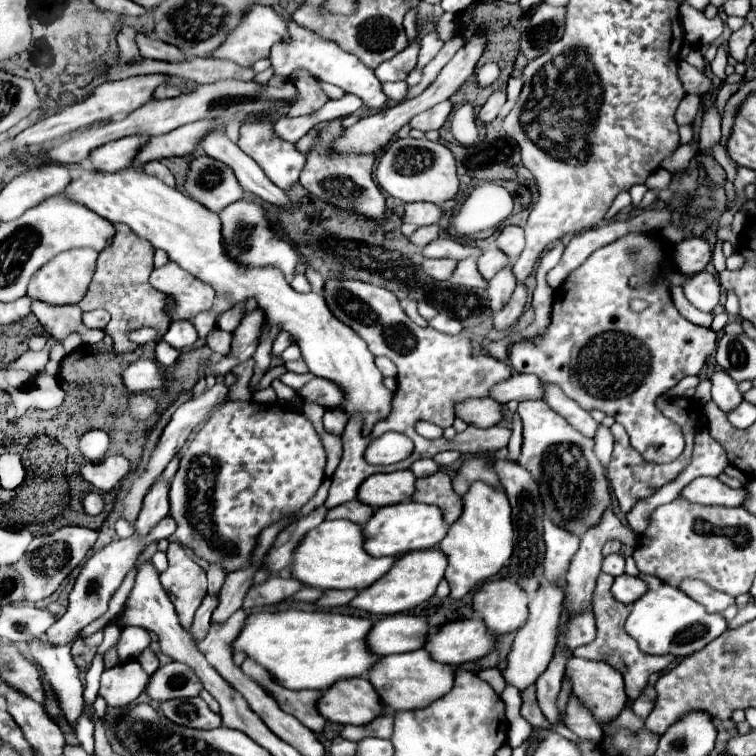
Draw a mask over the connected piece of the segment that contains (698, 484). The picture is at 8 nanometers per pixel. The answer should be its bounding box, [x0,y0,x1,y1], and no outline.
[680,476,746,506]

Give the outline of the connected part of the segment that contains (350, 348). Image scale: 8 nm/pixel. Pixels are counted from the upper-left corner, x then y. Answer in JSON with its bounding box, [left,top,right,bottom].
[64,168,392,436]

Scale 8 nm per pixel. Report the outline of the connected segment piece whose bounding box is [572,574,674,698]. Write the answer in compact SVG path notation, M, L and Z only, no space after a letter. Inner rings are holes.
M600 574L598 582L596 582L596 590L594 590L594 616L596 616L596 628L598 628L598 638L594 642L590 642L588 646L576 648L572 654L582 656L582 658L590 658L590 660L602 660L608 662L610 666L614 666L616 670L622 672L624 682L626 682L626 694L630 698L638 698L642 688L648 684L650 676L656 672L664 672L668 668L668 664L674 660L672 654L650 655L644 654L638 646L636 640L624 630L624 622L628 618L628 606L620 604L612 598L610 586L614 582L614 576L610 574Z

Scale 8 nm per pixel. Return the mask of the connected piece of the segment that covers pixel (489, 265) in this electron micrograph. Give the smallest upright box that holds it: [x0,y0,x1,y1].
[374,138,524,280]

